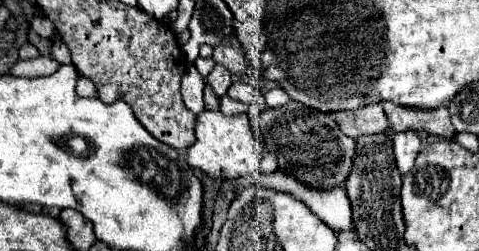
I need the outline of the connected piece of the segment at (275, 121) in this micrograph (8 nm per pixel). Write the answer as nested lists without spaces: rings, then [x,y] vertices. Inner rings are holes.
[[[291,101],[285,107],[269,109],[251,117],[253,129],[259,131],[265,151],[275,151],[279,167],[299,181],[311,187],[335,187],[345,185],[345,179],[351,171],[351,159],[355,155],[355,139],[343,135],[329,113],[313,111],[297,101]]]

